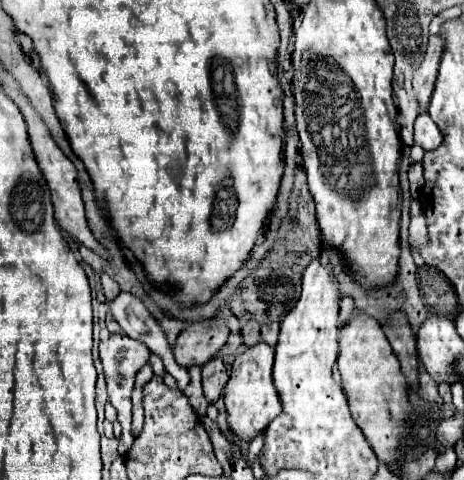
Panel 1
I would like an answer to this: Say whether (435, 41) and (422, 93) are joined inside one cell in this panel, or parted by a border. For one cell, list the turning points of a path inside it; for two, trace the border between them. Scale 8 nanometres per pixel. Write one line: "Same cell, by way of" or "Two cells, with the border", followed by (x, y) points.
Same cell, by way of (426, 87)

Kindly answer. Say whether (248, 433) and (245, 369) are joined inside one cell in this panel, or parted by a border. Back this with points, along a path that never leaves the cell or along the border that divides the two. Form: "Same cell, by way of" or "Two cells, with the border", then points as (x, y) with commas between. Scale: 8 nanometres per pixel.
Same cell, by way of (245, 391)

